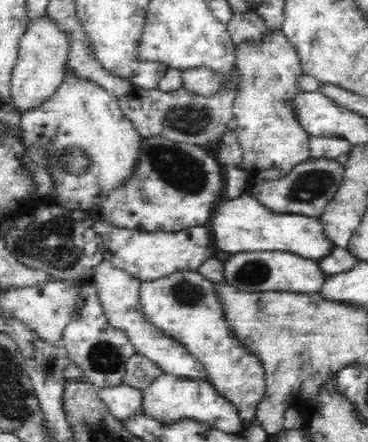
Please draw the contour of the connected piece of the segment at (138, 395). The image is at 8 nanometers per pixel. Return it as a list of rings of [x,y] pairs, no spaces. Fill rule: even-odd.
[[[117,386],[100,392],[102,400],[113,418],[125,423],[142,410],[142,392],[129,386]]]

